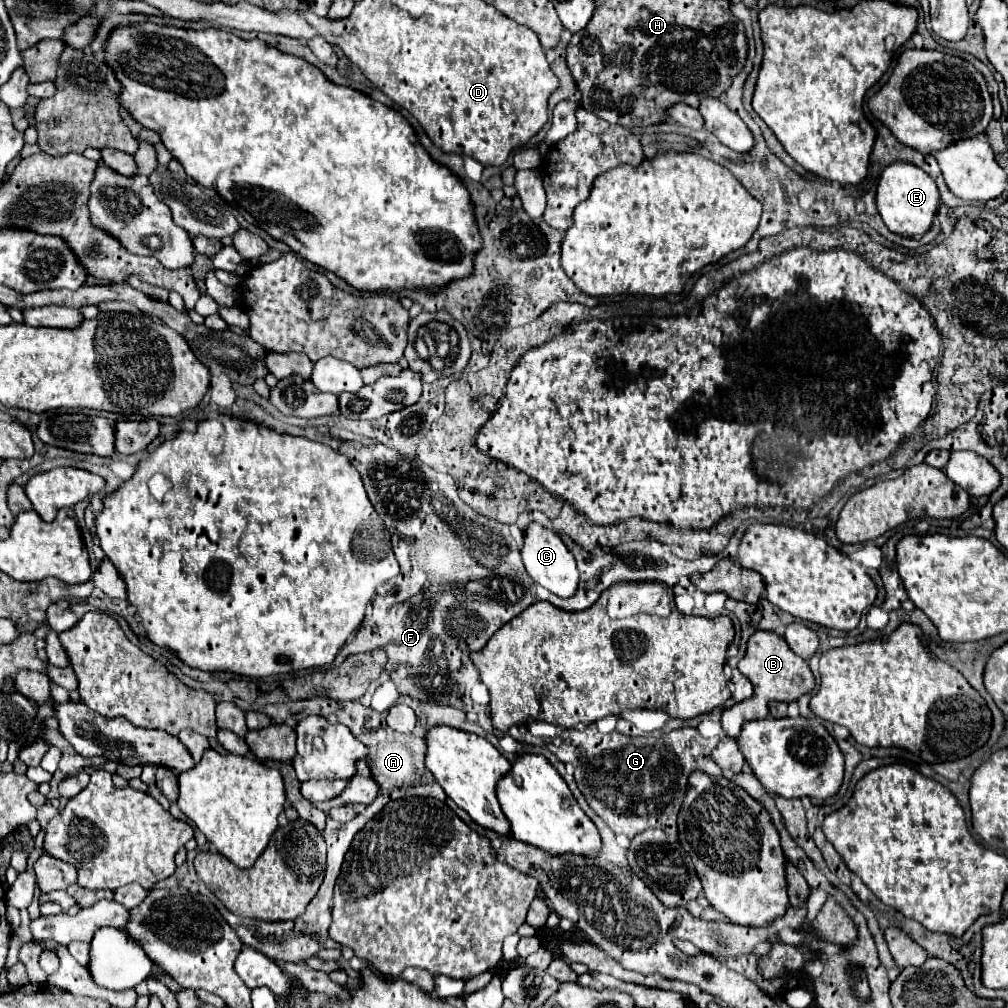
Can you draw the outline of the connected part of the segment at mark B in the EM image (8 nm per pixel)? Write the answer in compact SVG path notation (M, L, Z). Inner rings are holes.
M757 631L757 633L751 635L751 639L747 643L747 653L739 661L739 671L753 683L755 691L753 691L751 698L736 703L722 712L723 731L729 737L739 737L739 733L743 729L743 723L767 717L769 714L769 701L793 703L801 695L809 693L815 687L815 677L813 677L813 673L809 669L809 663L805 659L801 659L799 655L795 655L789 649L787 641L783 637L779 637L777 633L773 633L773 631ZM750 702L753 702L751 708Z

